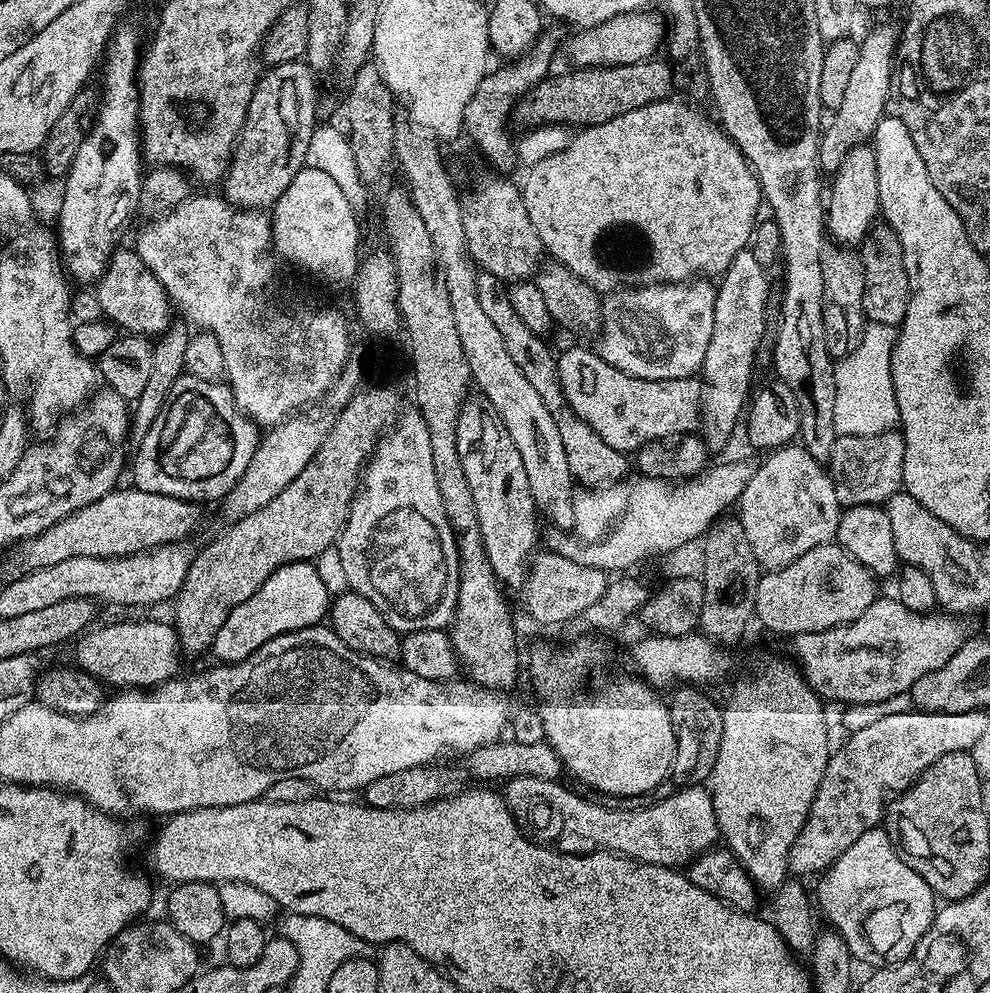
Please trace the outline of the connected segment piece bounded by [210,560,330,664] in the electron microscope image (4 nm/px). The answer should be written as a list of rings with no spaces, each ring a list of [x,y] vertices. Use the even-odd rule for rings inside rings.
[[[303,560],[287,564],[274,570],[246,602],[238,602],[238,606],[230,610],[226,622],[222,622],[222,630],[218,630],[214,638],[211,655],[216,655],[220,664],[237,664],[250,658],[258,646],[266,646],[270,638],[278,638],[278,634],[317,627],[329,612],[330,594],[326,586],[322,586],[322,578],[318,578],[315,563]]]

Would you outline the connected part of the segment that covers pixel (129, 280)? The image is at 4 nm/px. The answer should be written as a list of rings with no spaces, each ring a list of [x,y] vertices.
[[[117,247],[108,261],[106,270],[94,285],[101,313],[117,329],[133,336],[158,338],[170,323],[170,301],[164,293],[164,287],[154,278],[154,274],[142,262],[142,258],[131,247]]]

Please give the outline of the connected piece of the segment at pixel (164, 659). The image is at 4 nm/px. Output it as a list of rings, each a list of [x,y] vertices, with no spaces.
[[[128,620],[125,624],[108,624],[105,628],[95,628],[85,631],[75,641],[74,664],[81,671],[99,680],[101,685],[113,684],[113,689],[116,690],[147,690],[165,684],[168,680],[177,679],[179,672],[176,671],[180,668],[182,649],[176,637],[176,629],[171,623],[159,624],[156,620]]]

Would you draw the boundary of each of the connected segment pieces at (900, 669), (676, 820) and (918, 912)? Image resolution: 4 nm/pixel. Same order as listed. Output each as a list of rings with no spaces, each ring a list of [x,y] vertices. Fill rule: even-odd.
[[[877,598],[854,622],[843,624],[841,628],[831,628],[825,632],[801,632],[795,637],[798,667],[804,673],[804,680],[825,701],[837,700],[843,706],[853,704],[883,705],[884,700],[911,693],[914,682],[950,662],[961,644],[969,639],[970,632],[965,621],[955,614],[945,614],[940,610],[922,613],[902,606],[895,598]]]
[[[513,776],[503,786],[504,803],[511,810],[520,831],[541,846],[559,846],[563,851],[578,853],[589,850],[614,852],[618,856],[627,856],[630,860],[641,860],[644,864],[679,869],[704,855],[718,840],[712,794],[704,786],[681,787],[676,790],[680,792],[650,805],[649,808],[607,808],[604,804],[591,804],[586,797],[571,792],[560,780]]]
[[[880,826],[866,830],[866,834],[862,834],[862,838],[854,842],[854,846],[844,851],[819,880],[816,894],[814,890],[815,899],[820,899],[821,910],[832,923],[829,925],[839,932],[859,963],[861,960],[864,964],[872,964],[871,966],[899,964],[911,954],[914,946],[918,946],[938,911],[936,893],[914,869],[906,866],[891,835]]]

